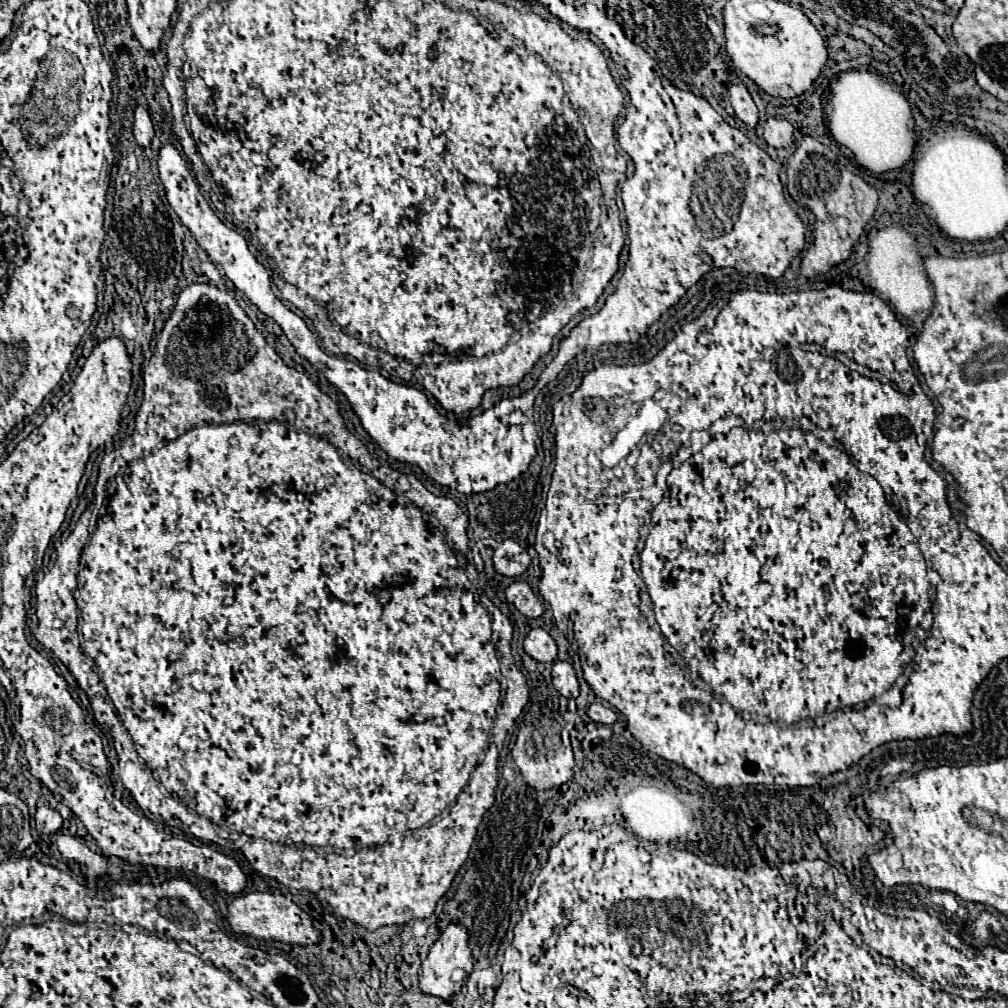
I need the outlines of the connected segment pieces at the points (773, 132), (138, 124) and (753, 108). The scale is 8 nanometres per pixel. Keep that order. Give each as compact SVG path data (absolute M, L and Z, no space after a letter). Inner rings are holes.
M767 117L763 123L763 137L769 145L773 145L775 149L781 147L789 147L793 143L793 125L787 119L775 119L775 117Z
M137 105L135 107L133 135L135 135L135 141L141 147L149 147L149 143L153 139L153 123L151 123L151 113L149 113L147 105Z
M731 85L729 87L729 95L731 95L731 105L735 109L735 115L749 127L757 125L757 105L753 103L749 91L745 89L745 85Z

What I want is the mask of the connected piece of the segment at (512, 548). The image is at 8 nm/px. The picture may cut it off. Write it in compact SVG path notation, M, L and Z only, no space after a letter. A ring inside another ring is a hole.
M507 539L507 541L503 541L495 549L495 553L493 553L493 565L495 565L495 571L501 573L501 575L519 577L531 565L531 557L529 557L529 553L519 543Z

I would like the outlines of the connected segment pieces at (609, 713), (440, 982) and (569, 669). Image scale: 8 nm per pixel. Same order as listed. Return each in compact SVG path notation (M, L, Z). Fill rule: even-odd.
M591 703L587 715L589 715L593 721L603 723L603 725L613 725L613 723L617 721L615 711L609 709L609 707L605 707L605 705L601 705L601 703Z
M451 923L441 933L441 937L433 943L433 947L427 955L427 961L423 961L423 971L421 971L421 977L419 977L421 991L447 999L447 997L459 993L459 989L465 985L471 969L473 969L473 953L471 953L471 947L469 947L469 931L461 923Z
M555 661L553 665L553 687L563 695L563 697L579 697L579 683L577 675L571 663L565 661Z

